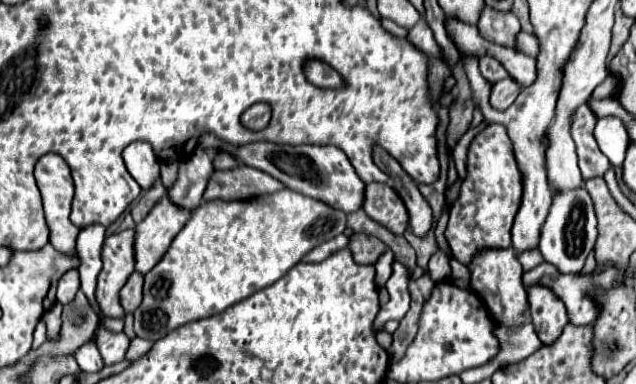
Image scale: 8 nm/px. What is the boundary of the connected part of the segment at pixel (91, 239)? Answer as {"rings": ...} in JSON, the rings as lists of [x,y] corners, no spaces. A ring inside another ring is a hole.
{"rings":[[[85,227],[79,231],[77,237],[77,257],[81,261],[79,265],[79,275],[81,275],[81,289],[89,297],[91,305],[95,307],[97,315],[101,315],[97,303],[95,303],[95,283],[97,275],[101,271],[101,247],[105,239],[105,229],[103,227]]]}

